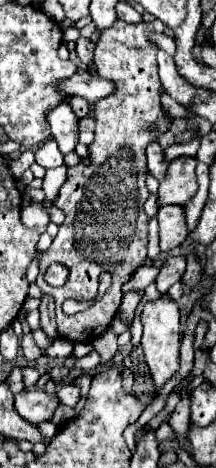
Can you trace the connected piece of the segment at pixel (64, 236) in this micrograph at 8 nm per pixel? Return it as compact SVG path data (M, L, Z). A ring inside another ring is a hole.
M115 20L115 24L101 34L93 54L97 74L111 80L115 84L115 92L113 96L97 100L93 106L95 140L89 144L89 164L81 160L77 166L67 170L67 180L55 198L55 206L65 212L67 220L59 226L59 234L45 252L37 276L37 286L43 294L51 294L55 298L59 336L71 342L93 342L107 330L121 304L121 286L147 258L147 216L143 212L143 204L149 198L149 190L145 184L145 148L159 140L165 149L175 143L175 133L183 134L187 130L187 120L177 118L173 122L161 106L163 88L157 72L159 46L149 40L149 32L163 34L165 30L167 28L161 22L127 24L123 20ZM53 262L69 268L69 278L59 288L53 288L43 280L45 270ZM101 272L113 274L113 284L103 298L97 296L97 278ZM67 298L89 300L91 306L75 316L67 316L61 310L61 304Z

